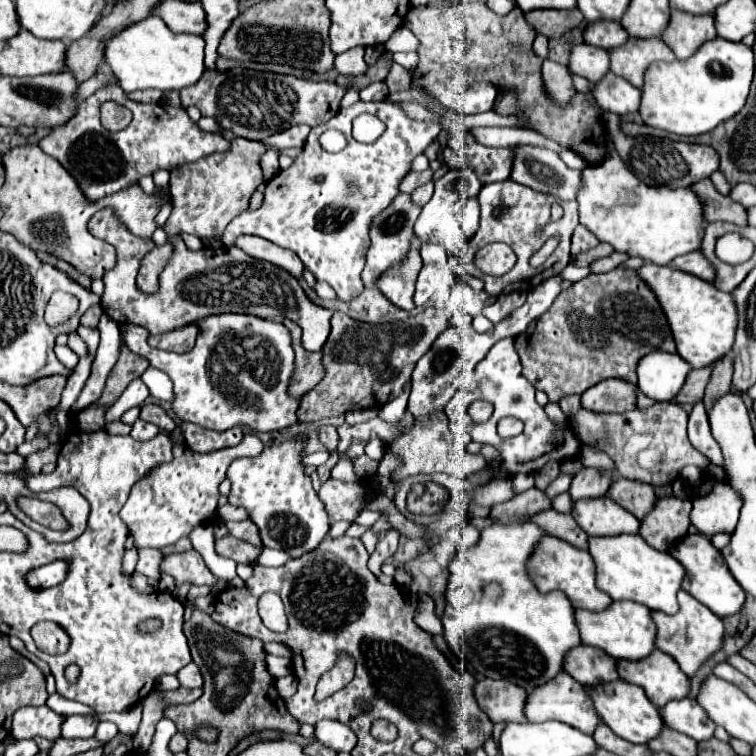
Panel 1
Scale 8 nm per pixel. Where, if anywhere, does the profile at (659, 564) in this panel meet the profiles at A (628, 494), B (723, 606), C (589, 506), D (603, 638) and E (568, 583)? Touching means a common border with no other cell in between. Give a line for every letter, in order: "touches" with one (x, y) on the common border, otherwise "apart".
A: apart
B: touches (682, 565)
C: touches (613, 536)
D: touches (635, 602)
E: touches (595, 577)

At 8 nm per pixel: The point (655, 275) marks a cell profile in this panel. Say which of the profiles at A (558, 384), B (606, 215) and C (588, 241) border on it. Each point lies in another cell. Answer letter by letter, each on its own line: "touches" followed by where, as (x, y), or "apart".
A: touches (661, 308)
B: touches (657, 263)
C: apart

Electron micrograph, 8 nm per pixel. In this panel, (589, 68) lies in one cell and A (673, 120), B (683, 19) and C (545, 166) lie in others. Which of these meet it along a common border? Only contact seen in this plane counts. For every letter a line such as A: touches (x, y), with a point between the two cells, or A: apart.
A: apart
B: apart
C: apart

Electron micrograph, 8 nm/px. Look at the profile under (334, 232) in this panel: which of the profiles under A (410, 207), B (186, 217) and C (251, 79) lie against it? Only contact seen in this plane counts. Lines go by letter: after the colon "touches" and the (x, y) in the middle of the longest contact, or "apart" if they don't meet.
A: touches (370, 238)
B: touches (232, 220)
C: touches (325, 122)

